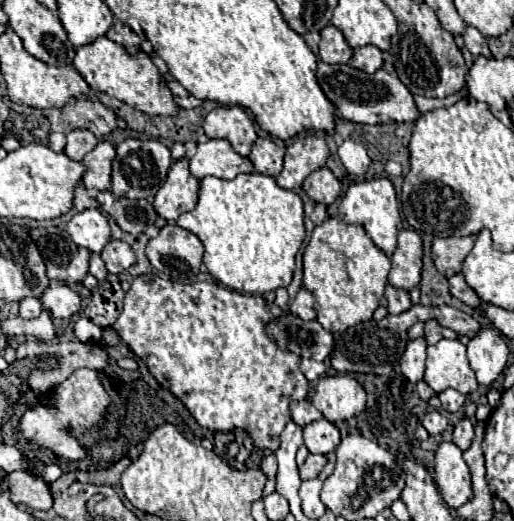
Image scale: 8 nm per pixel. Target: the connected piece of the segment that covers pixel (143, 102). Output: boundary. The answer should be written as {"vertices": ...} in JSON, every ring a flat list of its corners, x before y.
{"vertices":[[102,36,96,42,78,48,72,66,84,76,90,88,106,92,140,112,146,112,150,116,176,116,180,112,180,106,174,102,174,96,166,86,166,80,154,66,152,58,142,50,128,54,128,50,122,44]]}

